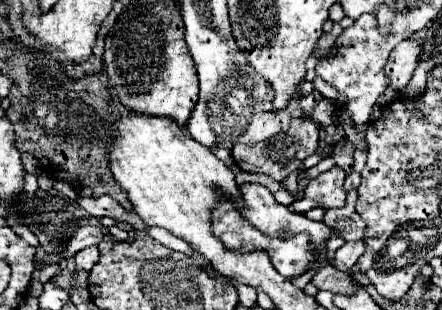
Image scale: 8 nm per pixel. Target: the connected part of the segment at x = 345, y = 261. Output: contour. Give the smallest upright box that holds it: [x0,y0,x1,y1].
[334,240,364,270]

